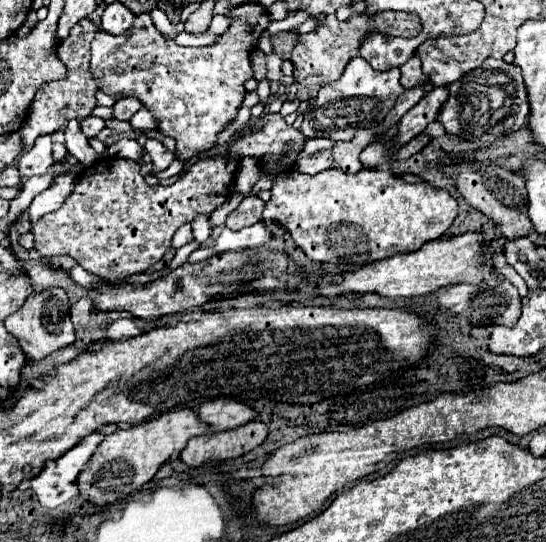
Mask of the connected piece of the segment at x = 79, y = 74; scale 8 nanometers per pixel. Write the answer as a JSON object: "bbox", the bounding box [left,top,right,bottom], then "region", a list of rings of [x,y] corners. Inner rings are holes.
{"bbox":[18,18,98,150],"region":[[[84,18],[70,30],[70,36],[58,44],[58,58],[66,64],[68,76],[64,80],[44,84],[36,92],[34,102],[30,106],[30,114],[18,130],[18,134],[22,138],[22,144],[24,144],[24,150],[30,150],[38,136],[52,134],[52,132],[64,128],[64,124],[68,124],[74,118],[80,120],[80,118],[90,116],[92,108],[96,106],[94,94],[98,92],[98,86],[94,84],[94,80],[90,76],[90,42],[92,42],[96,30],[98,30],[98,26],[92,20]]]}

